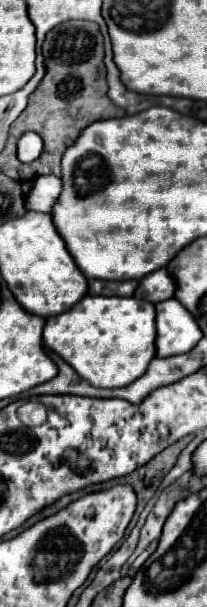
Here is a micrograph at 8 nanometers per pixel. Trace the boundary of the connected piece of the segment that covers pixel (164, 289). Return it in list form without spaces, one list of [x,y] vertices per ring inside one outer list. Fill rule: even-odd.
[[[159,269],[139,281],[133,297],[149,301],[149,303],[159,303],[159,301],[171,299],[173,293],[175,293],[175,283],[171,283],[167,269]]]

